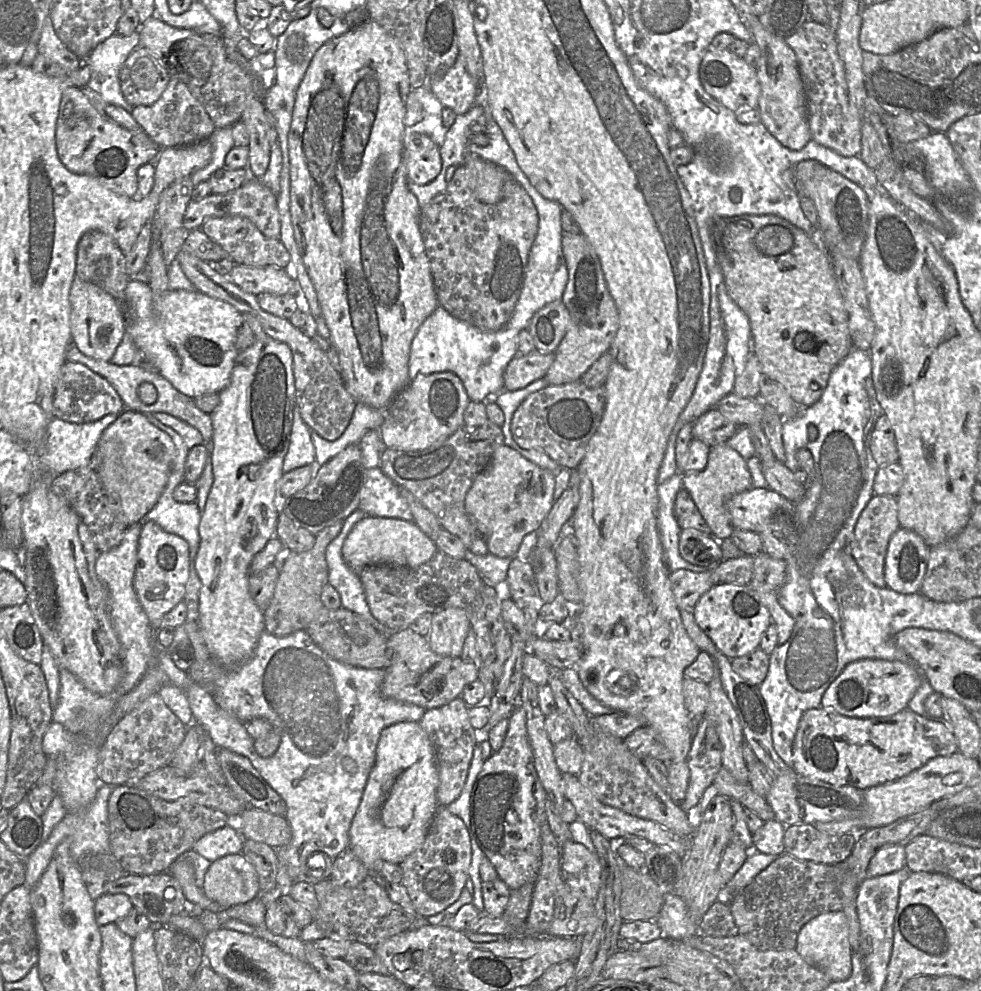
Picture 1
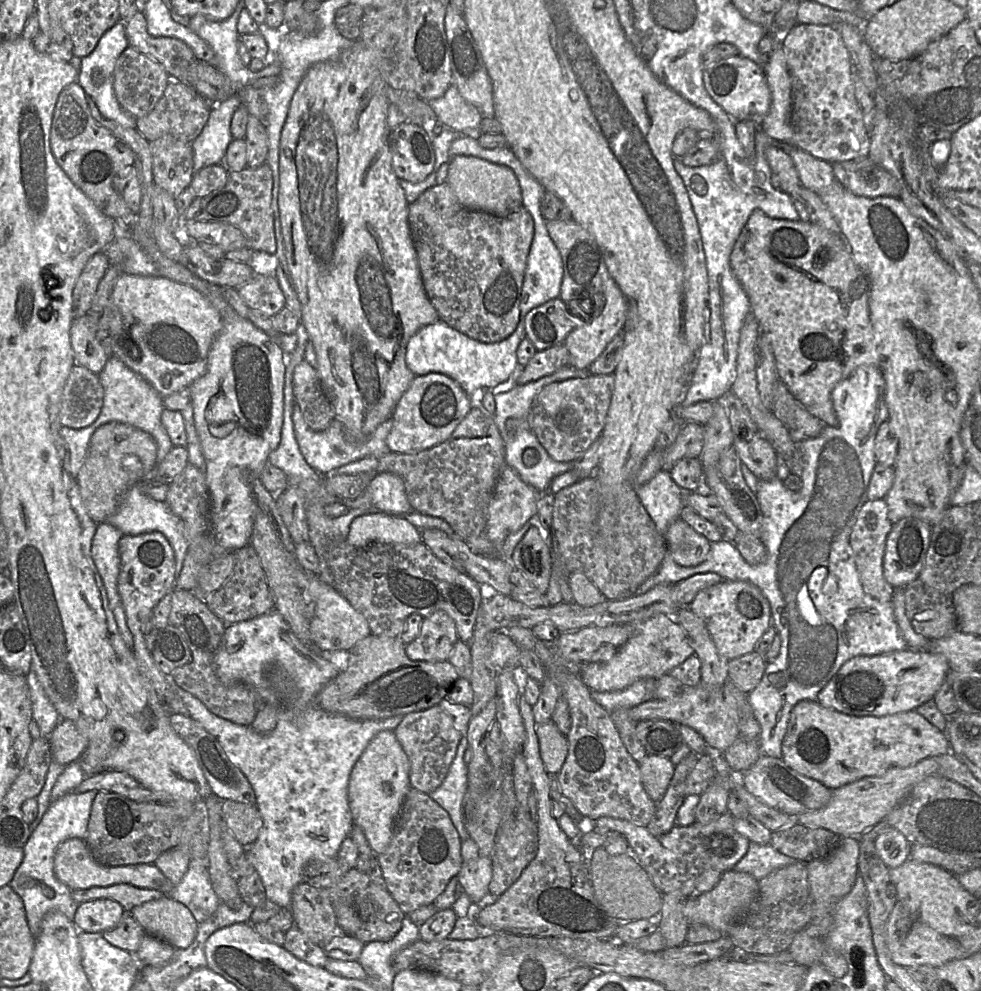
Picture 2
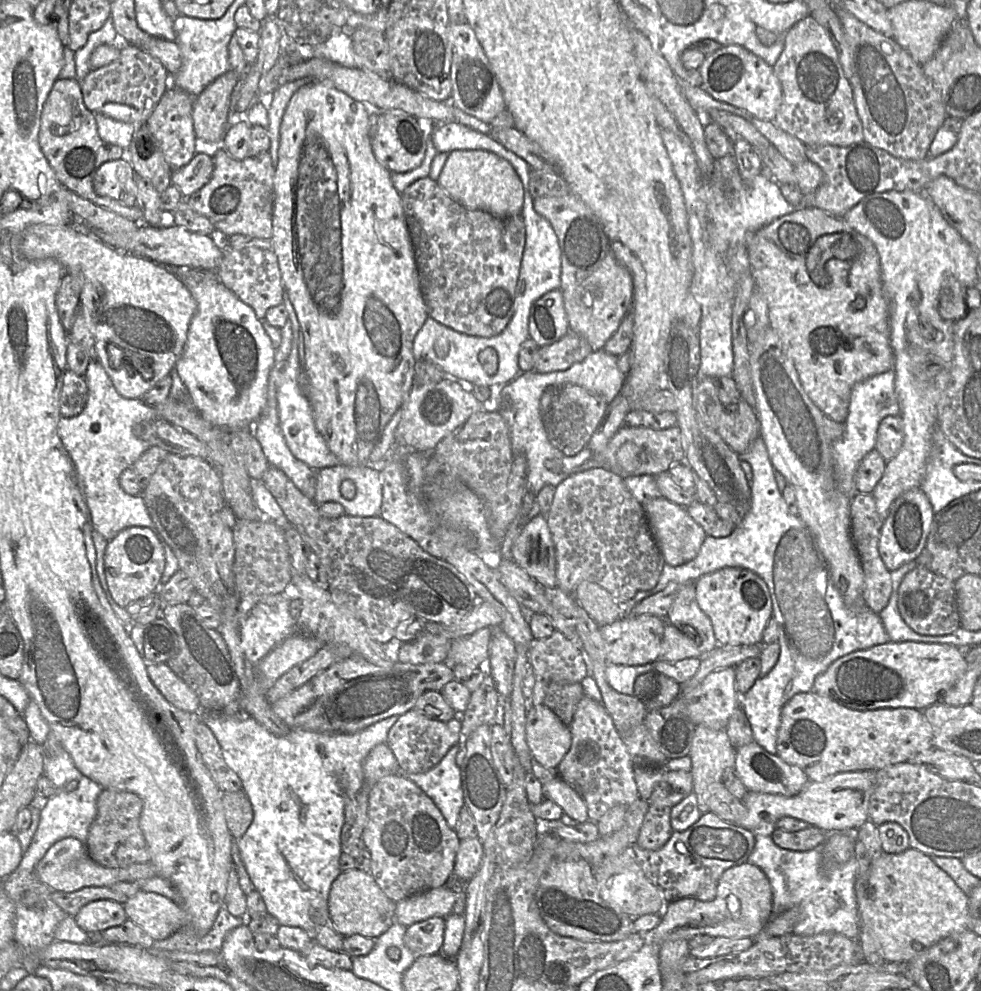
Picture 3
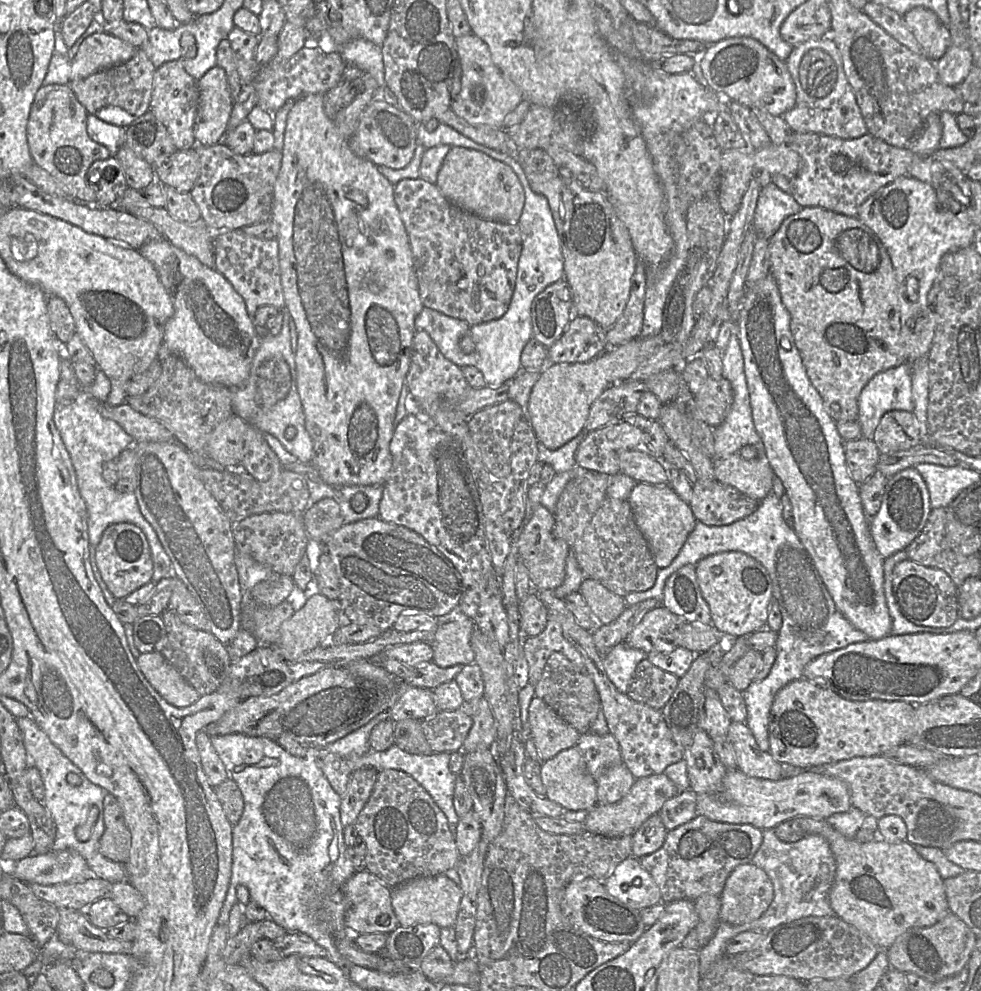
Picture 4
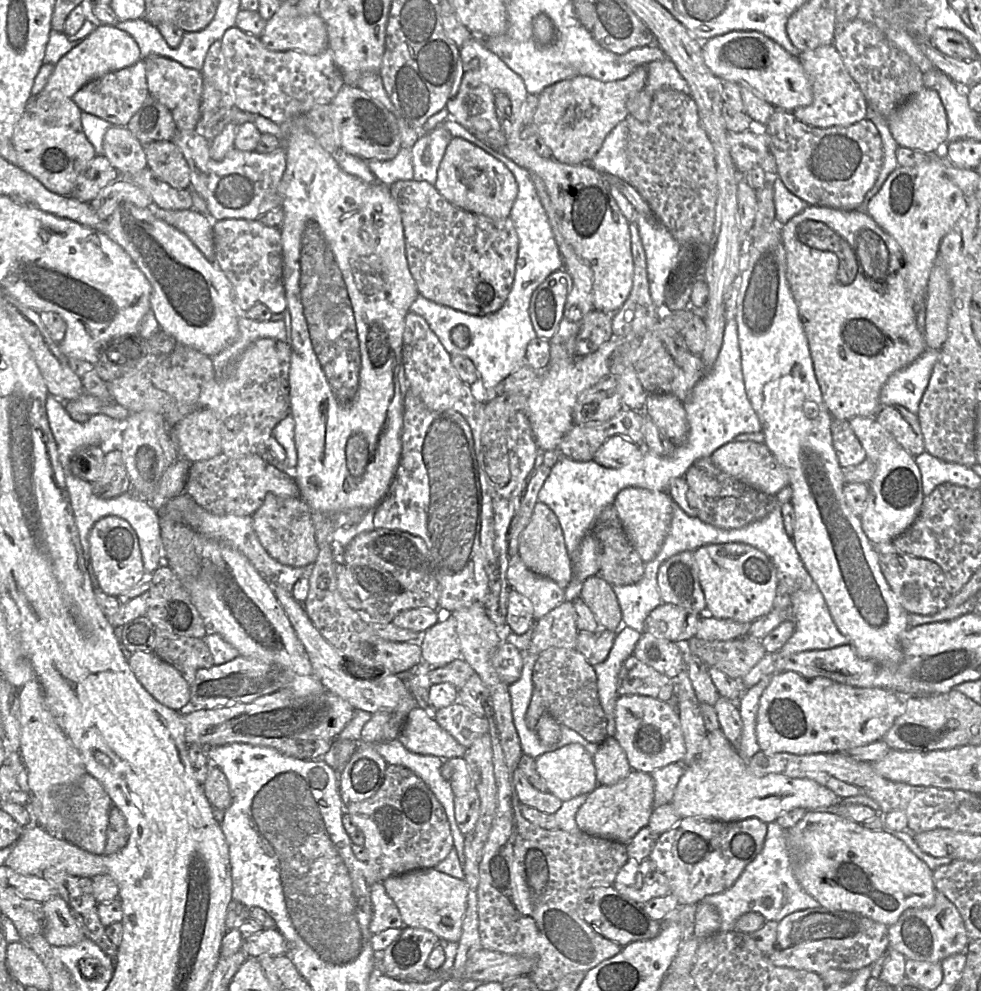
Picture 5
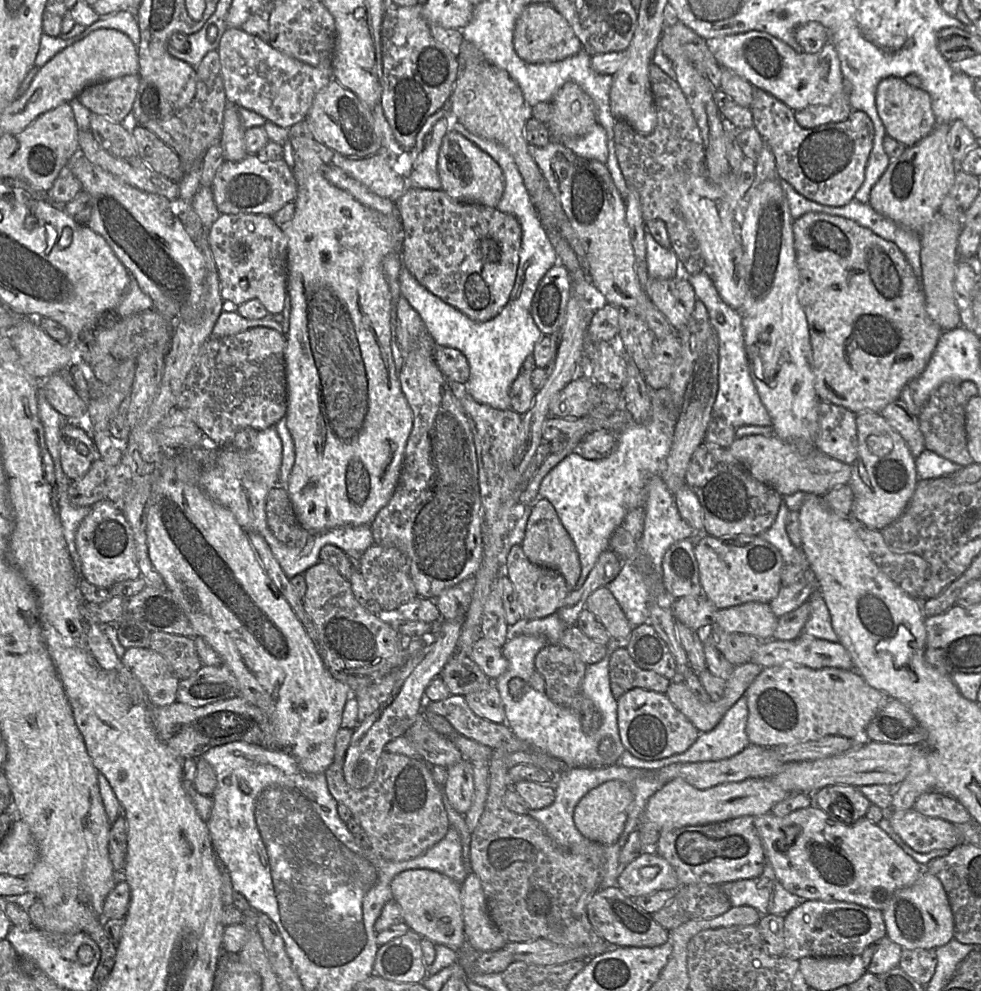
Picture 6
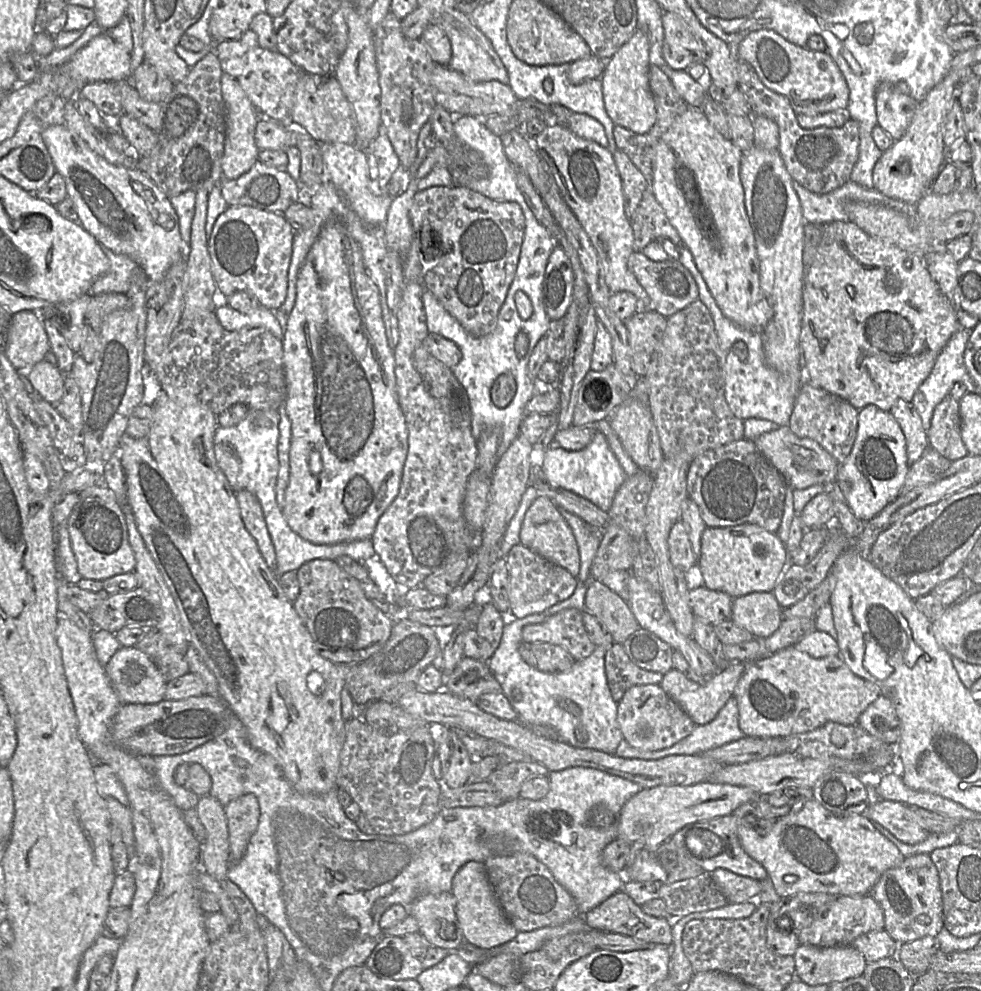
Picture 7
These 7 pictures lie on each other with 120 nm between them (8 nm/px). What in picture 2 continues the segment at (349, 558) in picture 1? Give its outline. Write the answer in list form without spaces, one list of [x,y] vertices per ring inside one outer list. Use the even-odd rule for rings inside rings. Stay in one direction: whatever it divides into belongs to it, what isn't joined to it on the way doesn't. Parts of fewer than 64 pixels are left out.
[[[383,512],[355,518],[347,536],[347,542],[355,547],[372,543],[412,545],[421,541],[422,532],[406,519]]]

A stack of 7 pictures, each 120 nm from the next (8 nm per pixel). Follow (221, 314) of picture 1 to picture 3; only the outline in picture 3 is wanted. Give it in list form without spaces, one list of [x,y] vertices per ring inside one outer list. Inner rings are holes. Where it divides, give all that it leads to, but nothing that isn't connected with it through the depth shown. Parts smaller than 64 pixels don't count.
[[[32,224],[21,234],[20,250],[22,255],[30,260],[52,258],[58,261],[66,271],[66,274],[77,275],[82,279],[82,290],[80,294],[80,312],[84,315],[87,326],[94,337],[94,358],[106,371],[117,392],[124,398],[141,399],[160,379],[168,376],[176,366],[187,340],[190,322],[196,312],[197,304],[188,288],[169,267],[156,263],[152,260],[138,257],[136,255],[119,251],[94,236],[88,236],[74,230],[70,226],[56,226],[49,224]]]

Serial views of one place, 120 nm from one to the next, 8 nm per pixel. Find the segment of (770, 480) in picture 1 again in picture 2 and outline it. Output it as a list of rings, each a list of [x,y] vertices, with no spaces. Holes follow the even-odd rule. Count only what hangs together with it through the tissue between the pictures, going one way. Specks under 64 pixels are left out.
[[[760,433],[749,440],[735,436],[733,447],[743,464],[760,479],[776,476],[778,455],[772,444]]]

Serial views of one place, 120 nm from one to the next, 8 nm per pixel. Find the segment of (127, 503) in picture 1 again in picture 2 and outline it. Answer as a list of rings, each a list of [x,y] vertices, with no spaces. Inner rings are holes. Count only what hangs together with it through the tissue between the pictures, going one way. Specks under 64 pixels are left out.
[[[116,421],[100,426],[91,437],[87,458],[76,477],[90,517],[96,523],[107,522],[127,490],[144,480],[157,464],[157,445],[150,434]]]

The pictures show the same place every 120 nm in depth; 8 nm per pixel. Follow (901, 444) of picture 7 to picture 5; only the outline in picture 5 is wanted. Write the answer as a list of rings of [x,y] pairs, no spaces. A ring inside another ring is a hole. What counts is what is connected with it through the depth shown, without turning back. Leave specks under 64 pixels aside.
[[[856,416],[848,421],[866,452],[866,459],[876,466],[874,476],[868,483],[867,506],[860,516],[862,529],[872,544],[891,542],[903,533],[919,514],[924,498],[920,470],[914,456],[903,449],[875,417]]]

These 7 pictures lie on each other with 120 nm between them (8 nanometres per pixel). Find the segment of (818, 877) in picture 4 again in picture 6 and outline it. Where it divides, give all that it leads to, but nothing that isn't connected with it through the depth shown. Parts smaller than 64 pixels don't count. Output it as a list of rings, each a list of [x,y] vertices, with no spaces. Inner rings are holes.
[[[767,861],[760,876],[723,883],[720,889],[728,897],[731,907],[751,906],[761,916],[785,915],[803,901],[781,885]]]

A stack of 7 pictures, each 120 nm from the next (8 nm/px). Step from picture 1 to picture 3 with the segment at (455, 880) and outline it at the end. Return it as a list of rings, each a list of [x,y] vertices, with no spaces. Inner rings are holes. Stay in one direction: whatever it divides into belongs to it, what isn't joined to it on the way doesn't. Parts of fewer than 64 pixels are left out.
[[[404,774],[381,778],[369,787],[368,821],[362,841],[371,854],[371,872],[395,903],[445,886],[454,874],[459,838],[433,800]]]

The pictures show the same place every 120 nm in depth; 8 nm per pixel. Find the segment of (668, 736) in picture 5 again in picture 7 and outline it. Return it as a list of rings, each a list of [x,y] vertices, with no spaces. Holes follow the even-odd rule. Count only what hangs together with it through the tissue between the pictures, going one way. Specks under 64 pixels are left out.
[[[660,684],[628,688],[617,703],[617,721],[623,739],[632,747],[644,751],[669,748],[690,735],[695,727],[686,712],[665,693]]]

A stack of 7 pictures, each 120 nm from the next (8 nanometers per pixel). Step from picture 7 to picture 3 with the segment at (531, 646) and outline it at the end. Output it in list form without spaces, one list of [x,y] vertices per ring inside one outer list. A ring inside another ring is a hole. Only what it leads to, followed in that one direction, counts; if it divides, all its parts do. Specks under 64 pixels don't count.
[[[552,682],[546,690],[544,705],[552,710],[563,724],[569,726],[584,695],[581,683]]]

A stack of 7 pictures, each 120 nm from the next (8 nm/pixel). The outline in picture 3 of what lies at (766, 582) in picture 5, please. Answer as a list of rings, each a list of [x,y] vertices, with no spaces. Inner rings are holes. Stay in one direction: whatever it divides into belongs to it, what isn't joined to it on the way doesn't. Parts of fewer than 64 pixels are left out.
[[[726,567],[698,578],[695,582],[695,589],[699,607],[710,618],[718,644],[763,644],[764,630],[773,616],[773,604],[769,588],[758,574],[741,567]]]

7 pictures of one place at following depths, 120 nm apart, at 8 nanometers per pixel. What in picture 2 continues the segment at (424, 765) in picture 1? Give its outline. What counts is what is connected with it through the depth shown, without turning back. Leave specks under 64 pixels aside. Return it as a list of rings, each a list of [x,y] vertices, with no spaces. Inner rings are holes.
[[[386,730],[374,737],[357,760],[351,772],[348,796],[353,821],[365,833],[368,844],[377,855],[385,852],[392,840],[396,818],[404,798],[411,788],[409,771],[410,764],[408,757],[398,742],[394,731]]]

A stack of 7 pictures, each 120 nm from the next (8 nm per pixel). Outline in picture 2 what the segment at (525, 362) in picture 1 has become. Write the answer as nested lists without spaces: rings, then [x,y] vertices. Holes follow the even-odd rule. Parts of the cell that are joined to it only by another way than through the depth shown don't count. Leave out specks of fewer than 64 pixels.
[[[564,343],[536,351],[530,361],[518,369],[514,383],[526,384],[550,375],[568,365],[569,355]]]

